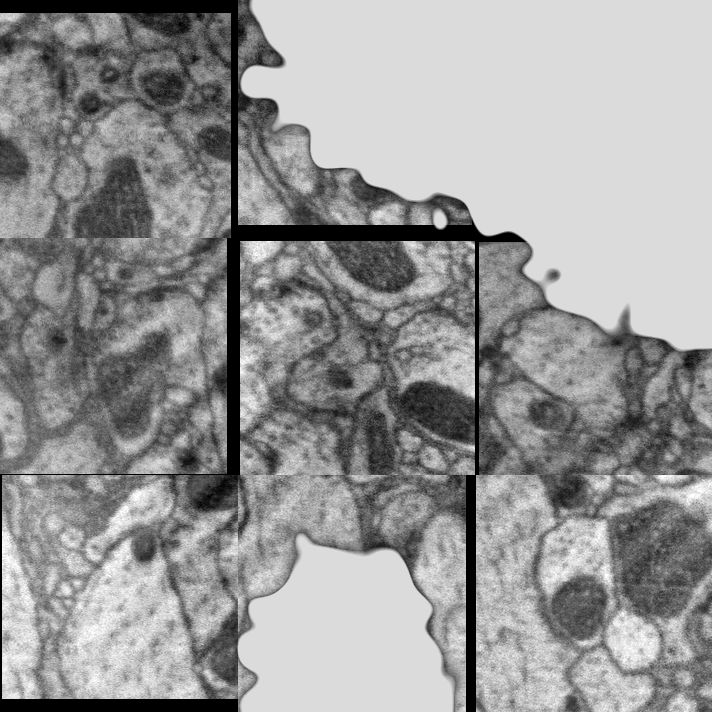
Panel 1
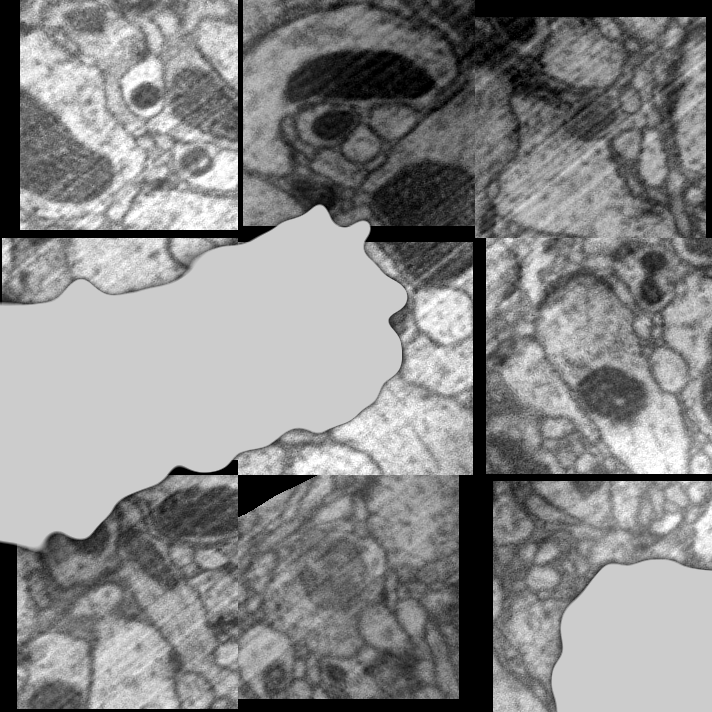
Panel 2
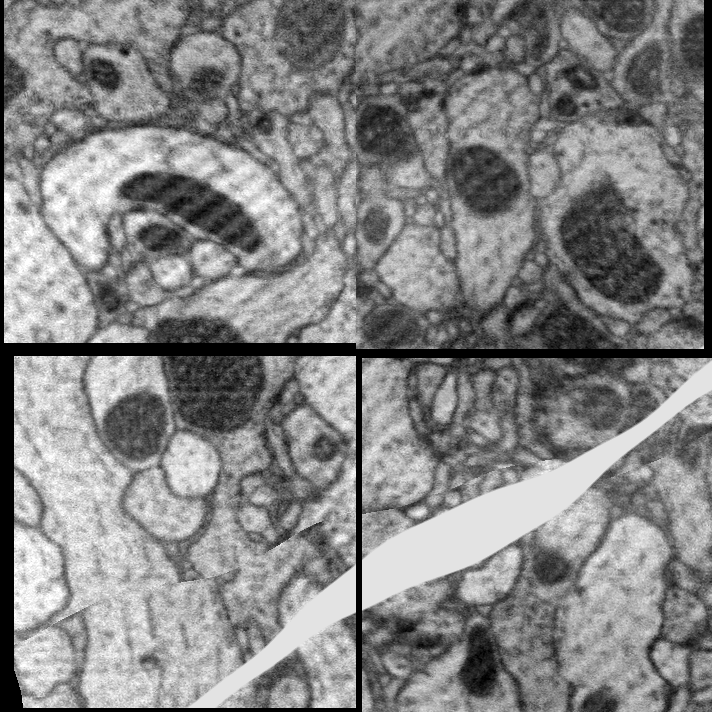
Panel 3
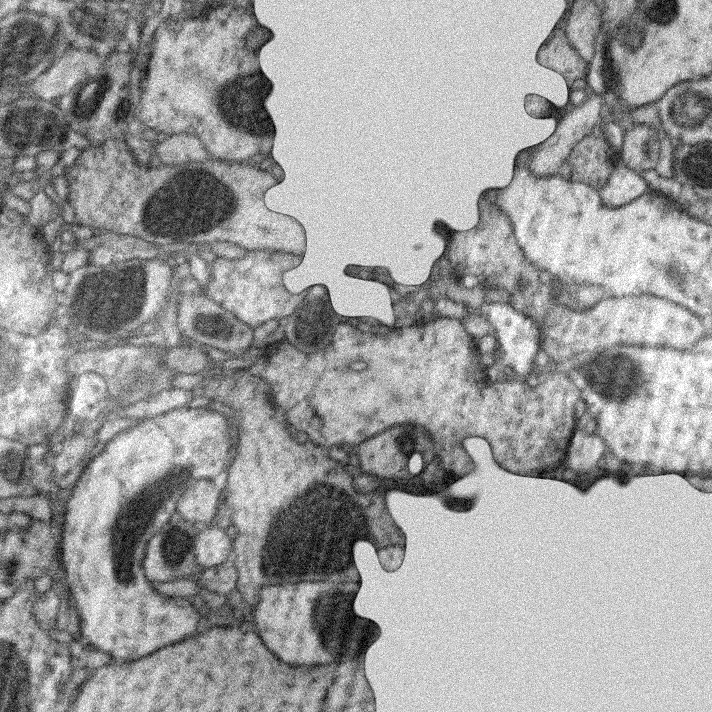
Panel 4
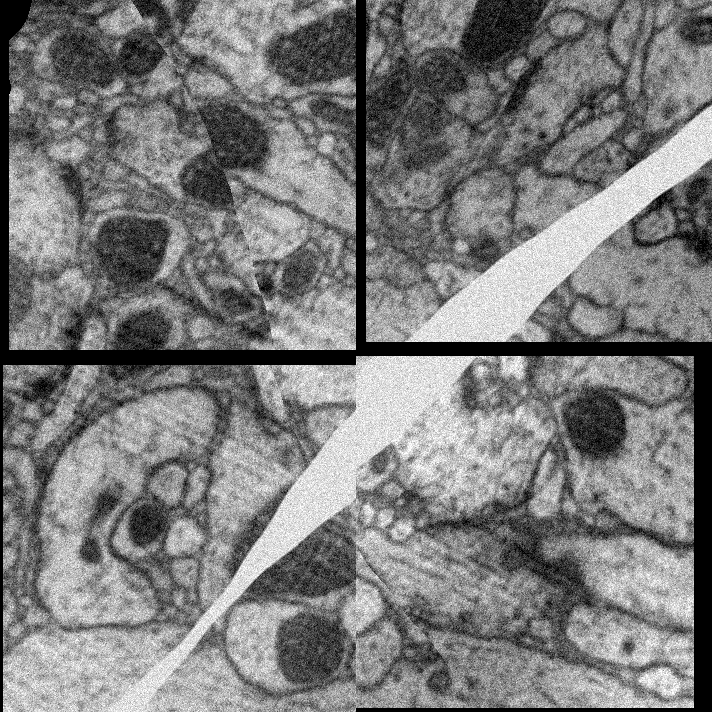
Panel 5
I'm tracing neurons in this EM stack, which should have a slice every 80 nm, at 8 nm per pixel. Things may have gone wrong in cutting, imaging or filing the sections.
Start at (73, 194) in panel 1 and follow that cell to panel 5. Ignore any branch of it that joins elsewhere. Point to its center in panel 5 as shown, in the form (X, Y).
(205, 84)

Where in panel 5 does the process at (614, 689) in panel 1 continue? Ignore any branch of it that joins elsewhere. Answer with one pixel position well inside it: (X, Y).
(367, 659)

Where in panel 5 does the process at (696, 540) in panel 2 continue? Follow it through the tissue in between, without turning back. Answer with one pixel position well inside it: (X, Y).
(513, 365)

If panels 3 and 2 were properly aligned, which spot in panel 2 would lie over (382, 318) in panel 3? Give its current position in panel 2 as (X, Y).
(575, 115)

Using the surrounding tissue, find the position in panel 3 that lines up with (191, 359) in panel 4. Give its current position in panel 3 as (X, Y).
(348, 219)

